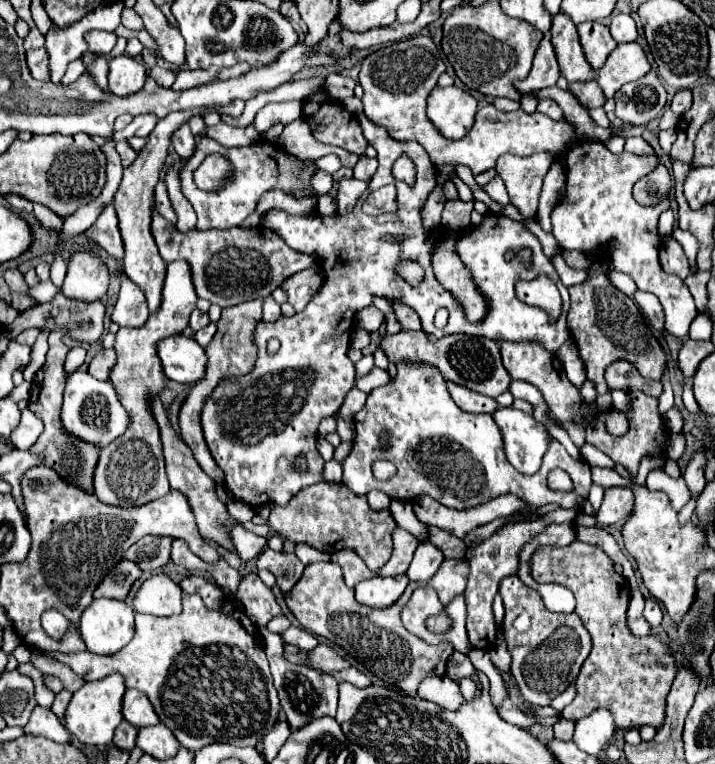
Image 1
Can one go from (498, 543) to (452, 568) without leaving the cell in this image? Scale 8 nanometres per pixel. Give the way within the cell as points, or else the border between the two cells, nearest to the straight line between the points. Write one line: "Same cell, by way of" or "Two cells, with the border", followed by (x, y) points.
Two cells, with the border (463, 596), (467, 587), (467, 580), (469, 577), (469, 561), (466, 557)

